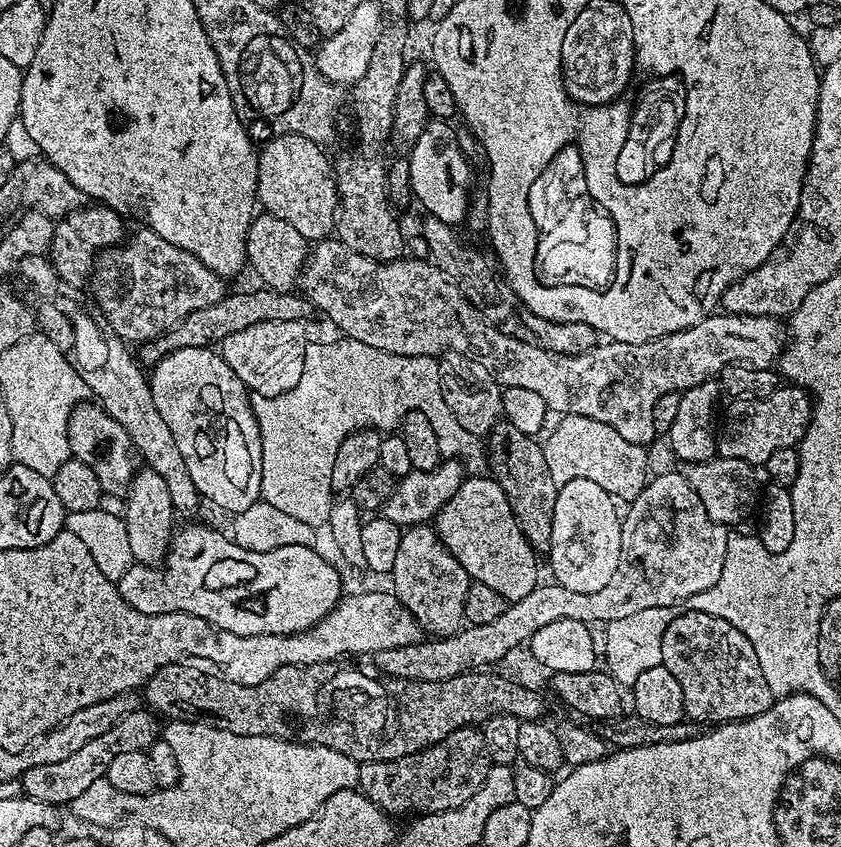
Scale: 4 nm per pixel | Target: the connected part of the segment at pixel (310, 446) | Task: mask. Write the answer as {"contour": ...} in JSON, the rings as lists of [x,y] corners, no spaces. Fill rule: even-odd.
{"contour":[[[347,338],[336,339],[340,340],[334,341],[333,344],[309,343],[298,386],[280,396],[251,397],[252,413],[256,415],[262,442],[260,495],[272,507],[273,512],[287,516],[290,520],[306,522],[306,526],[313,530],[323,529],[327,525],[333,506],[332,471],[334,454],[338,454],[340,443],[352,432],[399,429],[408,412],[421,412],[426,414],[426,418],[430,418],[440,439],[440,451],[445,457],[459,458],[469,469],[474,468],[472,470],[485,467],[486,452],[481,441],[459,425],[443,401],[440,393],[439,366],[433,357],[399,356],[374,350],[374,346],[366,346],[366,342]]]}

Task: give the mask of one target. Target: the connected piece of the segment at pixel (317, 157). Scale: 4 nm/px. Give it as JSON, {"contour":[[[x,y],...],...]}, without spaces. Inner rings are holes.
{"contour":[[[281,132],[271,137],[258,152],[258,182],[256,199],[259,207],[269,216],[290,222],[302,238],[319,242],[333,235],[340,195],[336,189],[333,161],[321,145],[298,134]]]}

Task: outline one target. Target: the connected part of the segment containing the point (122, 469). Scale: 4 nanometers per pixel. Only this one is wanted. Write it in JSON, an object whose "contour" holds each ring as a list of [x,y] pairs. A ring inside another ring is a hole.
{"contour":[[[81,402],[68,419],[68,447],[75,459],[86,462],[94,470],[100,483],[101,493],[123,497],[128,491],[130,482],[138,471],[138,456],[132,447],[130,434],[122,430],[119,422],[114,422],[110,414],[100,407],[99,403]]]}

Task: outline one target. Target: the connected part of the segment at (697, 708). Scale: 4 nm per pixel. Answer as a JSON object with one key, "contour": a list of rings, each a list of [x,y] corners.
{"contour":[[[697,610],[679,612],[673,615],[662,635],[661,664],[670,670],[670,674],[674,674],[674,678],[678,678],[682,686],[685,717],[700,726],[719,726],[737,720],[751,720],[753,716],[770,710],[774,697],[770,686],[766,686],[766,678],[762,678],[758,654],[754,654],[754,646],[750,646],[746,634],[730,626],[726,618],[718,618],[714,614]]]}

